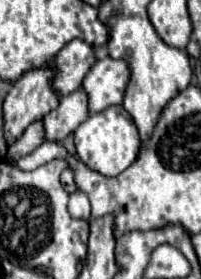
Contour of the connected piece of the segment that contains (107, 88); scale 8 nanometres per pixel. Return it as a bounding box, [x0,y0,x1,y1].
[83,59,129,113]

